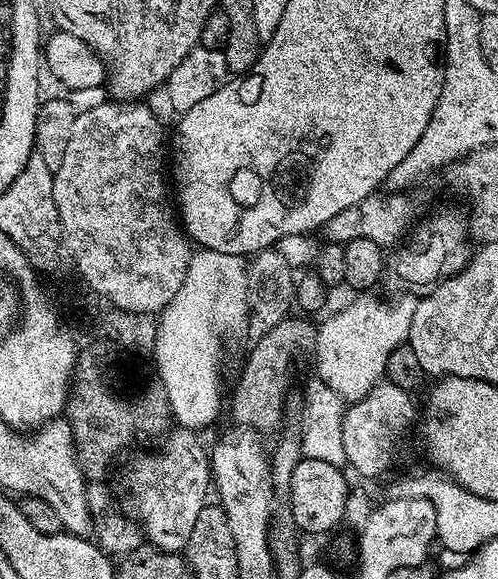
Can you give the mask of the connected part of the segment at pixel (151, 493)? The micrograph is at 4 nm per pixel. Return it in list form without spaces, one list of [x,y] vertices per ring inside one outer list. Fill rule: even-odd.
[[[193,429],[170,430],[160,444],[162,447],[150,455],[139,456],[134,461],[133,468],[121,479],[122,485],[125,486],[125,495],[133,506],[132,514],[144,538],[160,551],[184,552],[191,537],[191,528],[195,526],[195,520],[198,519],[201,510],[207,506],[208,499],[205,498],[211,495],[211,455],[197,435],[200,434]]]

